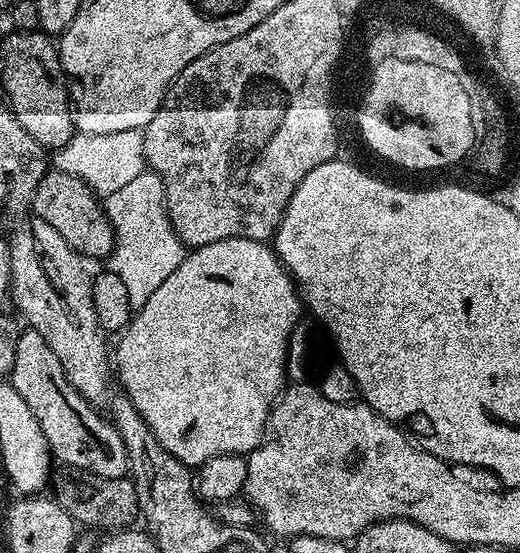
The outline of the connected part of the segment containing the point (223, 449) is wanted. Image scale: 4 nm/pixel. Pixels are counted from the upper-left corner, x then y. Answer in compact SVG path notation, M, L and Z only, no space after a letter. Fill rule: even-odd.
M232 237L219 239L219 243L198 245L192 251L186 252L179 267L176 267L175 271L172 271L171 275L156 288L151 299L134 312L133 320L120 334L121 342L117 345L117 353L115 349L115 377L116 380L117 377L121 380L121 385L125 388L122 389L124 396L128 397L135 411L143 415L147 427L151 427L151 435L155 435L157 442L184 465L200 467L216 457L248 455L261 444L265 435L265 425L269 422L269 411L286 388L289 340L302 317L303 301L299 296L299 290L289 270L281 264L272 244L255 239Z

